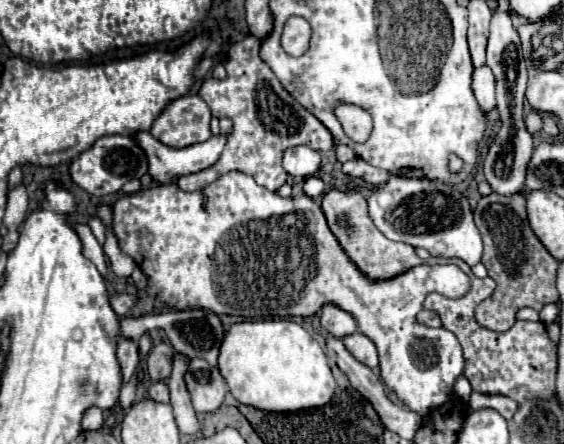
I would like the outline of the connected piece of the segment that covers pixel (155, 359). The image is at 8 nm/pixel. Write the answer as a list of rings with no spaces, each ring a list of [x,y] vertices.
[[[156,344],[152,346],[148,358],[146,358],[146,368],[150,378],[156,380],[166,380],[172,372],[172,346],[170,344]]]

